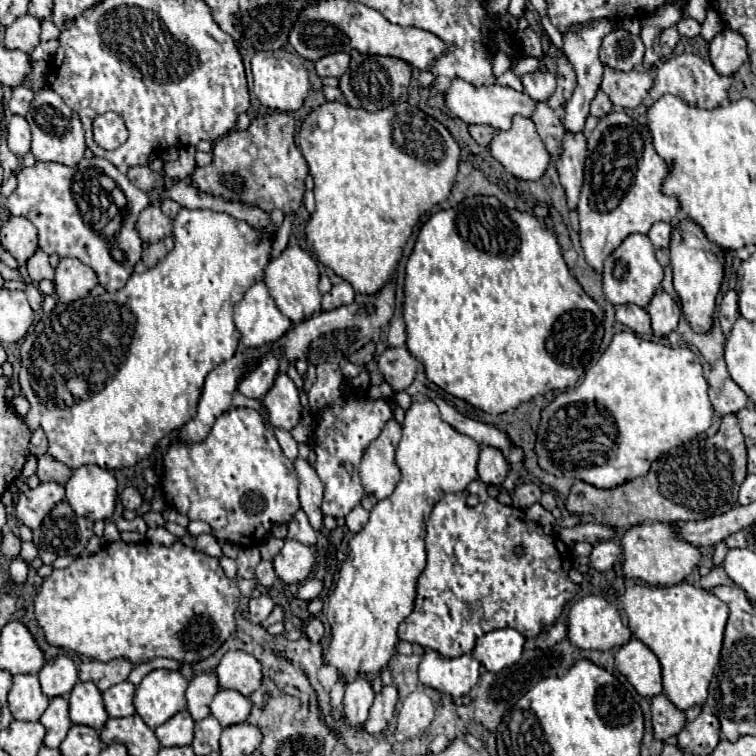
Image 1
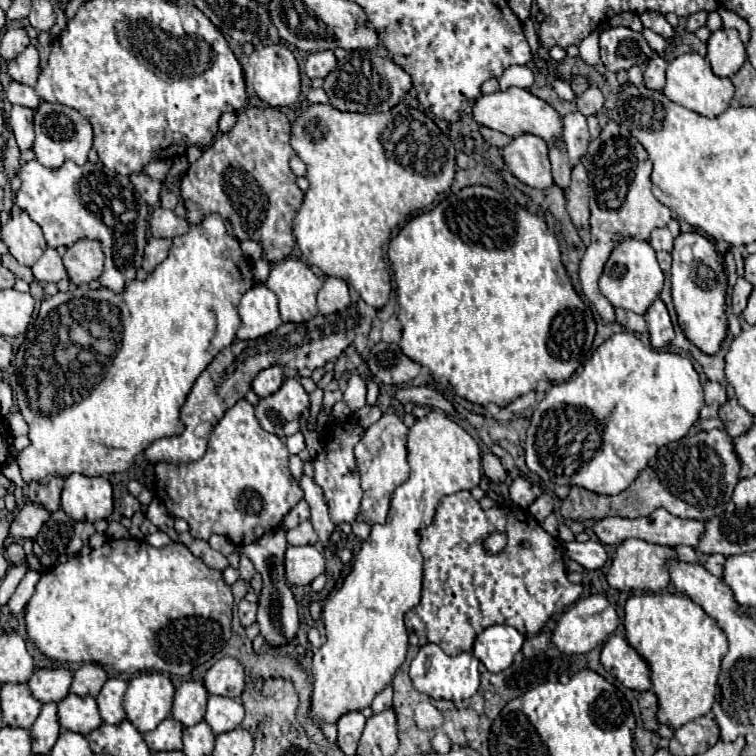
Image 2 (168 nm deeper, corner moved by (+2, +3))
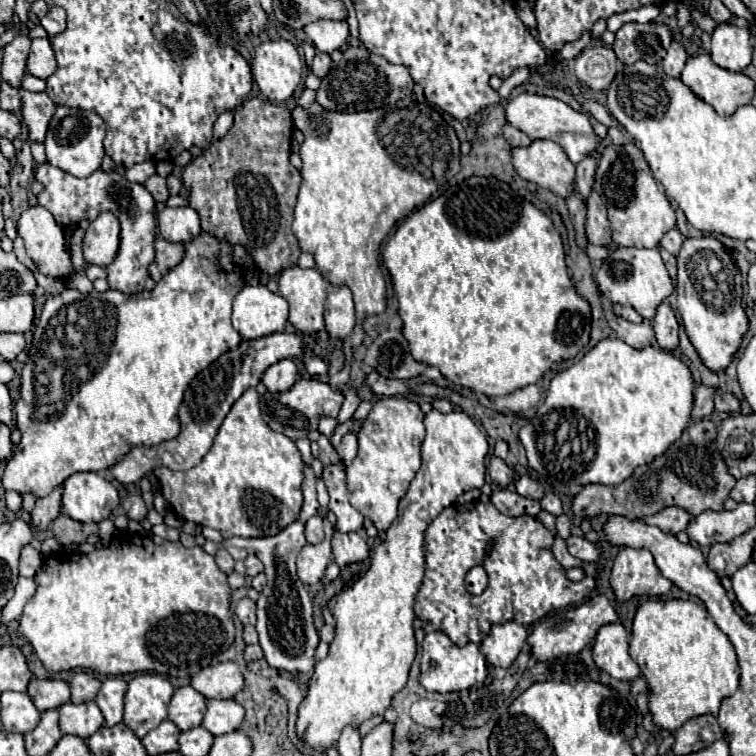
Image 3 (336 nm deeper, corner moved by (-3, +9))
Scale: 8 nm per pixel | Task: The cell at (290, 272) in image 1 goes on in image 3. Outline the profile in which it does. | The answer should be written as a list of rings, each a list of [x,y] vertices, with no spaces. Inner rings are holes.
[[[287,268],[279,274],[279,294],[289,302],[289,322],[303,334],[323,330],[323,306],[329,282],[319,270]]]

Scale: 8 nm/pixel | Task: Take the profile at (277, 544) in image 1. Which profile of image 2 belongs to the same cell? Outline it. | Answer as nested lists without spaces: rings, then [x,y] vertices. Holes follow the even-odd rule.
[[[308,520],[298,524],[298,528],[292,528],[286,532],[286,540],[292,546],[306,546],[306,544],[318,544],[318,536]]]

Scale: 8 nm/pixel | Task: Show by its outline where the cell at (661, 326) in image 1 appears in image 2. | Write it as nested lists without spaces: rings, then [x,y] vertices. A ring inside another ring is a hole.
[[[656,298],[652,302],[652,306],[646,310],[644,318],[648,322],[652,346],[654,348],[664,348],[674,338],[674,326],[672,326],[670,314],[666,310],[666,304],[660,298]]]

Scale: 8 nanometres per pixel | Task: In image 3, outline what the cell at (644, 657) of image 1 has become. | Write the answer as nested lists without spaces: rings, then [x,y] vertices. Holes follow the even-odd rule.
[[[619,622],[605,624],[597,632],[591,652],[595,664],[617,680],[629,682],[641,674],[637,662],[629,656],[629,634]]]

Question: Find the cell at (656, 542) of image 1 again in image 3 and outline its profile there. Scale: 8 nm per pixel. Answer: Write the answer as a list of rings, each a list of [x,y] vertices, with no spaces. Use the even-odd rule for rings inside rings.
[[[621,548],[613,562],[609,582],[617,600],[631,600],[633,596],[665,596],[673,586],[659,574],[651,552],[645,548]]]

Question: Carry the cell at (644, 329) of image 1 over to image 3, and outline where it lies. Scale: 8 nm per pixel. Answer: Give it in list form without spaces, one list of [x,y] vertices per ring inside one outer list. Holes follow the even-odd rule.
[[[613,304],[613,314],[623,318],[623,320],[629,320],[629,322],[643,322],[643,318],[633,308],[627,308],[621,304]]]

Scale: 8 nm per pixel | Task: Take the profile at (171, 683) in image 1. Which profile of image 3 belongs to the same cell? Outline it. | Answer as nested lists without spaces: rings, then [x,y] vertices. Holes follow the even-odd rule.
[[[137,674],[125,692],[123,722],[137,738],[157,728],[167,718],[167,706],[173,696],[173,686],[159,674]]]

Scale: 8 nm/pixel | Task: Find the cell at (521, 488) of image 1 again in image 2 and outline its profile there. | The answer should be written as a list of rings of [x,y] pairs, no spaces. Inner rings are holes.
[[[518,476],[518,478],[510,484],[510,500],[512,500],[516,506],[520,506],[520,508],[528,508],[541,494],[541,488],[538,485],[532,484],[524,476]]]

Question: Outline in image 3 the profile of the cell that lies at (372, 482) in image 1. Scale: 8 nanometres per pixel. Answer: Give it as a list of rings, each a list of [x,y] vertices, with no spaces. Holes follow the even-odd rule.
[[[389,396],[381,398],[371,406],[369,416],[365,418],[361,430],[357,432],[359,440],[359,452],[357,458],[349,468],[345,468],[347,474],[347,488],[351,492],[351,504],[371,522],[377,530],[387,530],[393,520],[397,518],[397,504],[407,492],[409,482],[415,478],[417,470],[421,468],[421,442],[425,438],[425,426],[423,426],[423,412],[417,402],[405,398],[405,396]]]

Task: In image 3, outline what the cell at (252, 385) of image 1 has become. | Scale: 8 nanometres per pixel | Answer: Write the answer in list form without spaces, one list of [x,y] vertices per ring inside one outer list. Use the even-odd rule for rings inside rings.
[[[283,358],[283,362],[269,366],[261,378],[261,382],[269,392],[289,390],[295,384],[295,380],[297,380],[297,366],[291,358]]]

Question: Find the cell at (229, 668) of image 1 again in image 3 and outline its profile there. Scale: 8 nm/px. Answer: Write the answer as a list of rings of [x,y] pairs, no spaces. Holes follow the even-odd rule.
[[[221,662],[195,674],[191,686],[205,698],[233,698],[243,688],[243,676],[235,662]]]

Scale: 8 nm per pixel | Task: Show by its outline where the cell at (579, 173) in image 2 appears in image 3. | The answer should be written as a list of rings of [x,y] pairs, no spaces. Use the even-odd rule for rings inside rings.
[[[593,190],[587,200],[587,238],[595,246],[607,246],[611,250],[617,248],[617,244],[611,240],[609,220],[607,220],[607,208],[605,202],[599,198],[599,194]]]

